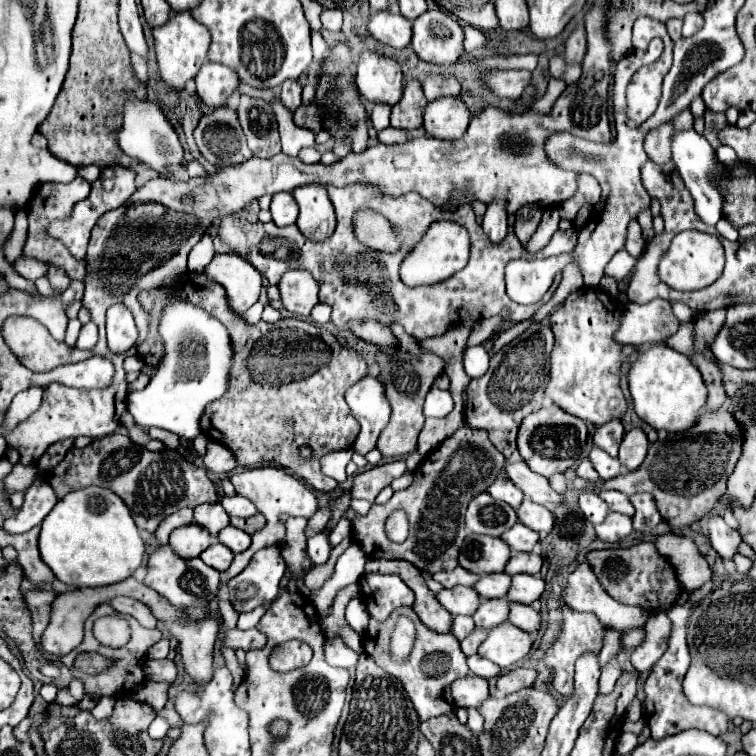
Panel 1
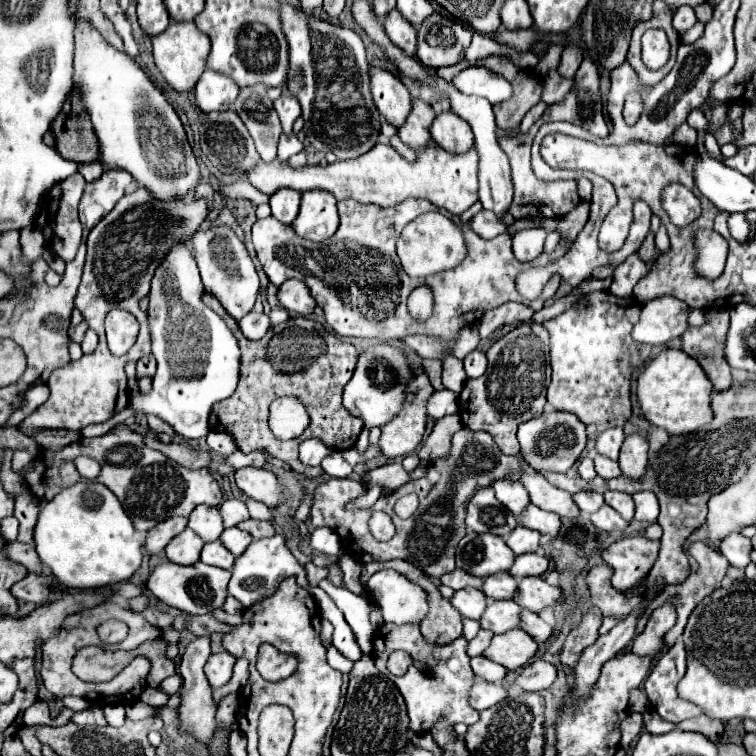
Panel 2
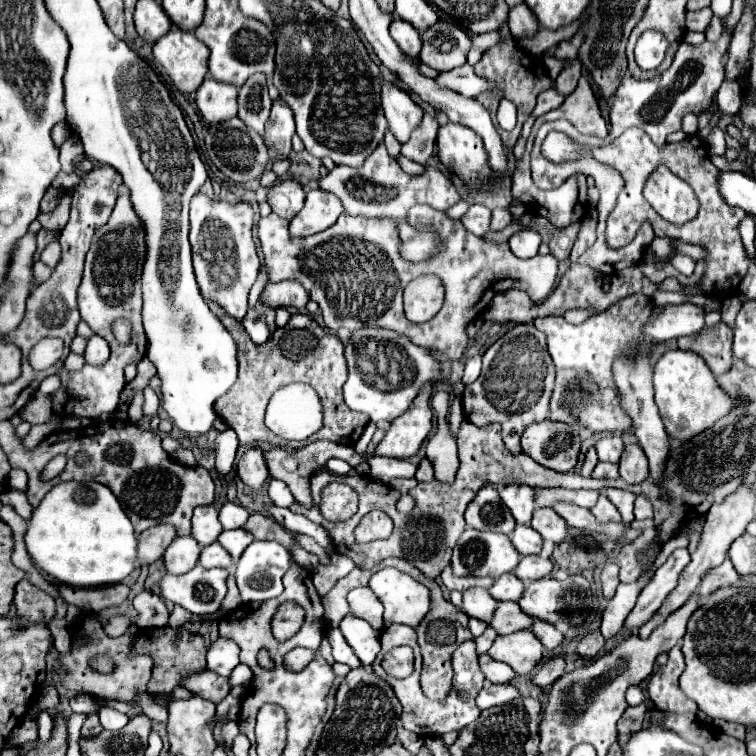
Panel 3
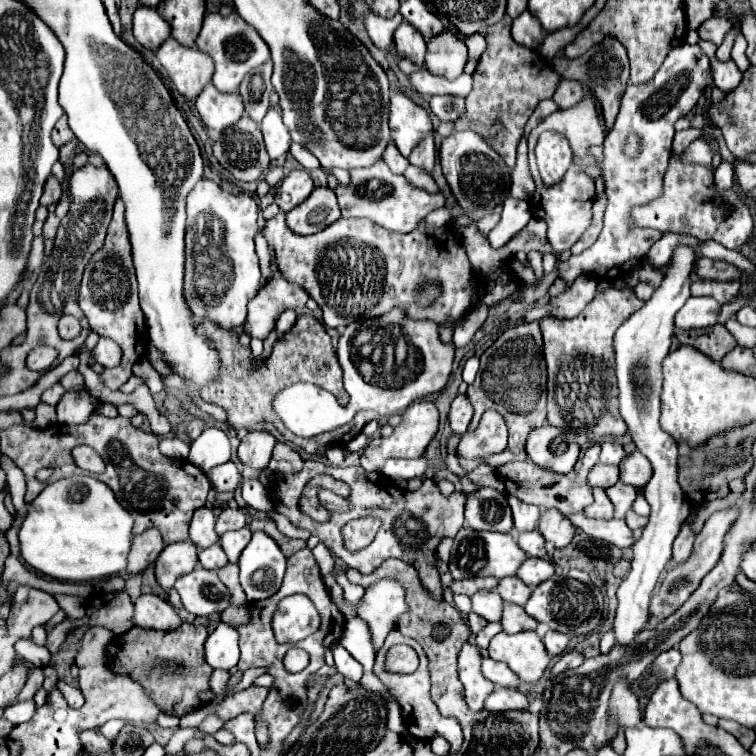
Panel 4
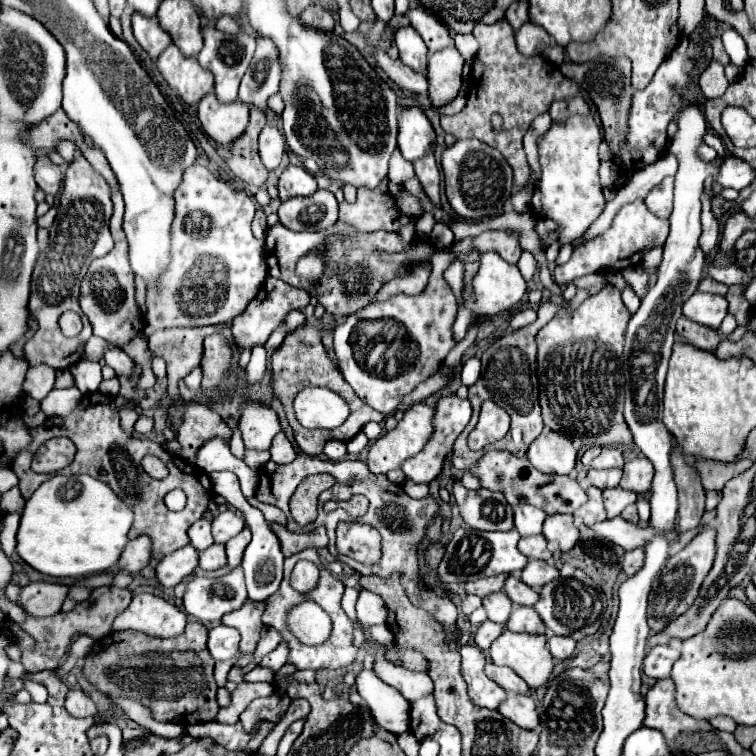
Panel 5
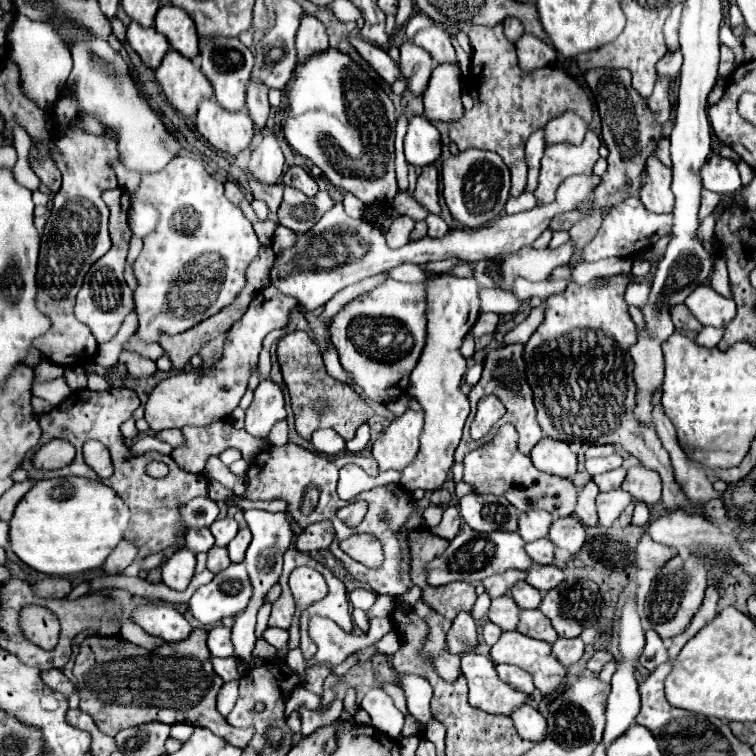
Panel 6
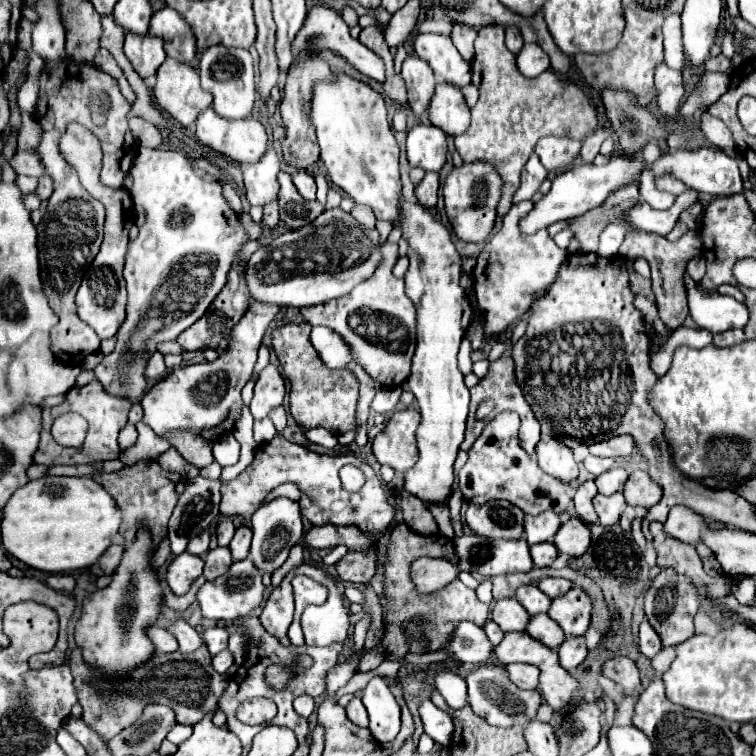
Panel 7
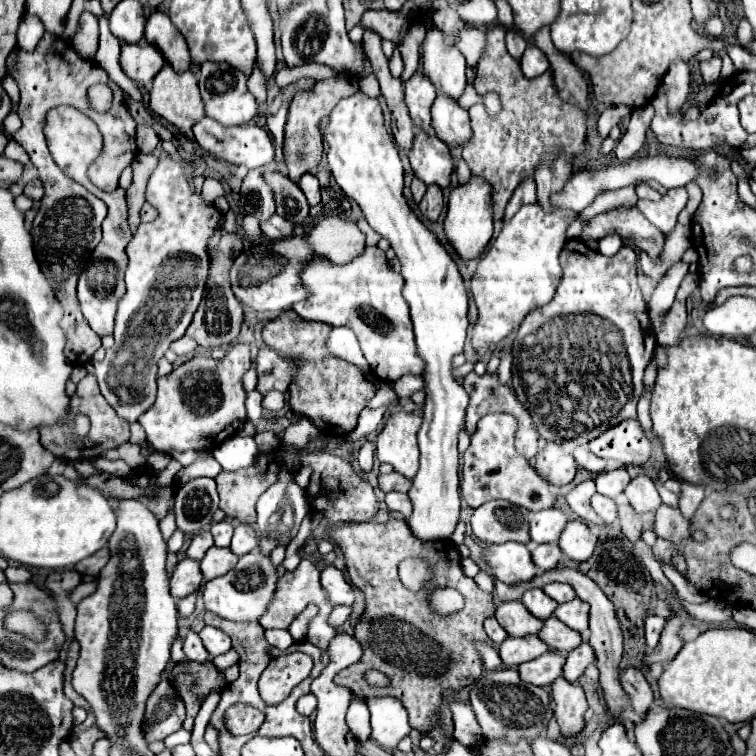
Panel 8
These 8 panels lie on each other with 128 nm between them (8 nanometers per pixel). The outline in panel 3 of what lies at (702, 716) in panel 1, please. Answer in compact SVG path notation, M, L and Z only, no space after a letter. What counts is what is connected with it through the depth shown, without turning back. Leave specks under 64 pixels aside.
M676 644L668 652L668 662L660 666L648 682L648 696L654 702L654 706L662 712L698 712L698 706L686 698L678 688L678 678L684 670L684 656L682 648Z

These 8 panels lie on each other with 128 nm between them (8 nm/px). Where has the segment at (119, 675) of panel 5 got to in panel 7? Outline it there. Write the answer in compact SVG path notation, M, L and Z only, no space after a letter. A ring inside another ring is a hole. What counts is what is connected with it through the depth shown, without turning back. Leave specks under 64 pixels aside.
M204 644L190 654L180 650L170 654L154 654L148 662L128 672L128 676L118 678L104 676L104 672L98 668L84 664L80 648L74 648L70 656L70 670L78 692L78 702L84 708L82 720L106 742L122 730L122 724L136 722L148 704L168 704L168 708L176 712L176 720L180 724L192 726L202 716L216 712L216 704L228 686L228 678L214 672L212 656ZM116 708L120 708L120 712L116 712Z

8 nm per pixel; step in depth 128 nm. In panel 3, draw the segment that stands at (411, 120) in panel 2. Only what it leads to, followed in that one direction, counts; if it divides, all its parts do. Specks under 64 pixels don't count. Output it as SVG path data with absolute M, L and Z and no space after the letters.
M424 114L422 122L416 126L412 132L410 140L402 144L402 154L414 162L426 164L428 158L434 154L434 142L436 142L436 132L438 132L438 122L434 116Z

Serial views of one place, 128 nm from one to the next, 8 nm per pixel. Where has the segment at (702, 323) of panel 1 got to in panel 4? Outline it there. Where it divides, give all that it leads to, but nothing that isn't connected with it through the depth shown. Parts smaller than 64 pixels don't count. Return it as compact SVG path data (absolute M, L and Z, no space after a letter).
M714 324L710 328L700 328L700 330L688 330L688 332L676 330L676 338L680 340L680 344L694 346L714 362L720 362L736 346L736 340L722 324Z

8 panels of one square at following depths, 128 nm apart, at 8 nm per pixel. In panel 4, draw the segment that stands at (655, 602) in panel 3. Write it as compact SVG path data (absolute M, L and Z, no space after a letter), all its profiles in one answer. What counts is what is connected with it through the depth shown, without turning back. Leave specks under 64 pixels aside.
M688 522L682 524L682 530L680 534L676 536L674 540L674 552L672 552L672 566L676 564L682 564L684 560L688 560L690 552L692 552L692 542L694 542L694 534L688 526Z

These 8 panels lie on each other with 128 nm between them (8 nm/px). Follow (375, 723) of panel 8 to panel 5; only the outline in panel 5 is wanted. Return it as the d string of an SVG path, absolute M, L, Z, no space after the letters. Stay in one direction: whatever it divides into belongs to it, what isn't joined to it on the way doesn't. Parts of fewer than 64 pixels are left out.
M360 670L356 674L356 688L372 710L376 724L392 734L404 734L410 730L410 702L392 686L384 684L372 670Z

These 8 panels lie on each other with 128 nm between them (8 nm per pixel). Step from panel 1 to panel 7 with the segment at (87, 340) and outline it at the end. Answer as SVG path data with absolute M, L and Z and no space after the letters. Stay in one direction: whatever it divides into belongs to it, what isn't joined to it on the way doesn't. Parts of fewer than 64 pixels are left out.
M154 352L154 354L150 356L148 364L146 364L146 378L158 378L158 376L164 374L164 370L166 370L166 366L164 366L162 354Z

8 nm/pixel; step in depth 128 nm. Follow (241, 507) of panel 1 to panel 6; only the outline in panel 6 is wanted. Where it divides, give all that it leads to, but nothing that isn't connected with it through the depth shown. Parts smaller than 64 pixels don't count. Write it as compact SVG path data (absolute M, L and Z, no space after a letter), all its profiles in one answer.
M226 516L222 520L216 520L210 526L210 532L216 538L216 546L228 546L228 542L238 534L238 522L232 516Z

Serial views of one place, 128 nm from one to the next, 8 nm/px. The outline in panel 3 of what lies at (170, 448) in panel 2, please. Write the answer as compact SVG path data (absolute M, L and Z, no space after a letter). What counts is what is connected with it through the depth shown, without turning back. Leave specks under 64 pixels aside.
M178 448L178 452L174 454L174 458L176 458L176 462L178 462L178 464L184 464L186 468L190 468L190 466L196 466L196 460L194 460L194 454L192 454L192 450Z

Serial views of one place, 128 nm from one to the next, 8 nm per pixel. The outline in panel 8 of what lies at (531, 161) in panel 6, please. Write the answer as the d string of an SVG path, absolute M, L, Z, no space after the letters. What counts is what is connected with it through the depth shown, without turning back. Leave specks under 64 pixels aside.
M528 176L528 178L524 178L524 182L514 190L514 194L512 194L512 198L510 198L508 206L506 206L506 216L504 216L504 220L510 220L510 218L520 210L520 206L532 204L532 202L536 202L536 182L534 182L532 176Z

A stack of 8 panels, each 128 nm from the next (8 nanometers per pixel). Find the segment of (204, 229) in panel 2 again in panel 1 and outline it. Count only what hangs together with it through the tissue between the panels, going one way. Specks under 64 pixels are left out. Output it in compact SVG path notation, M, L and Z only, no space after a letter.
M216 254L204 274L226 288L230 308L238 314L244 314L260 296L260 272L238 254Z

